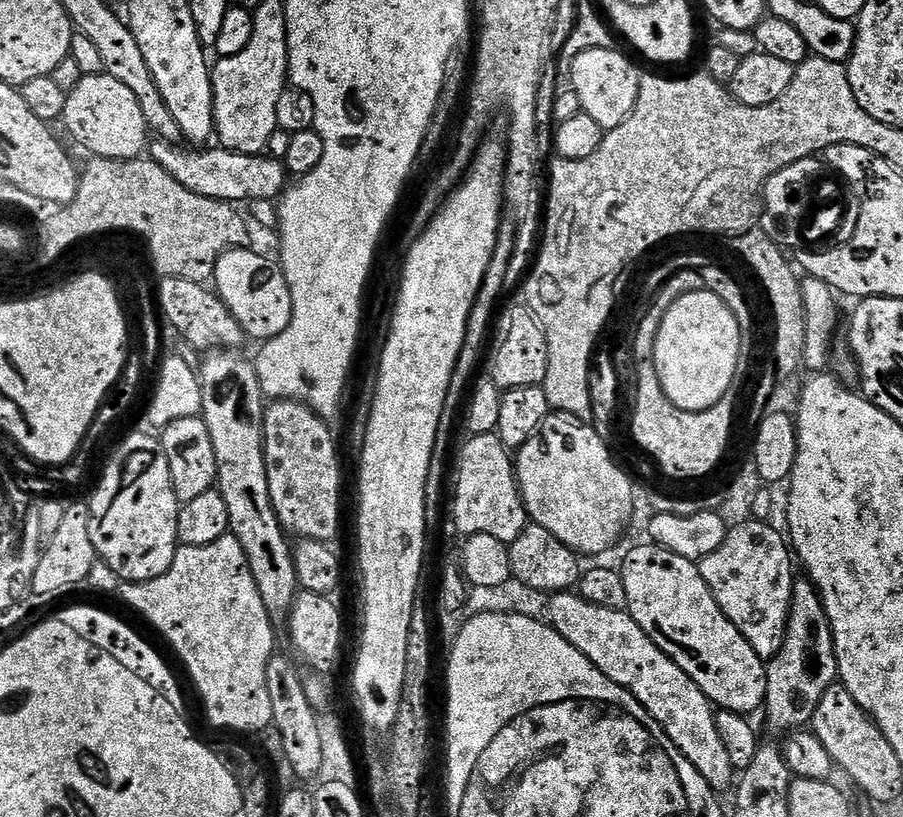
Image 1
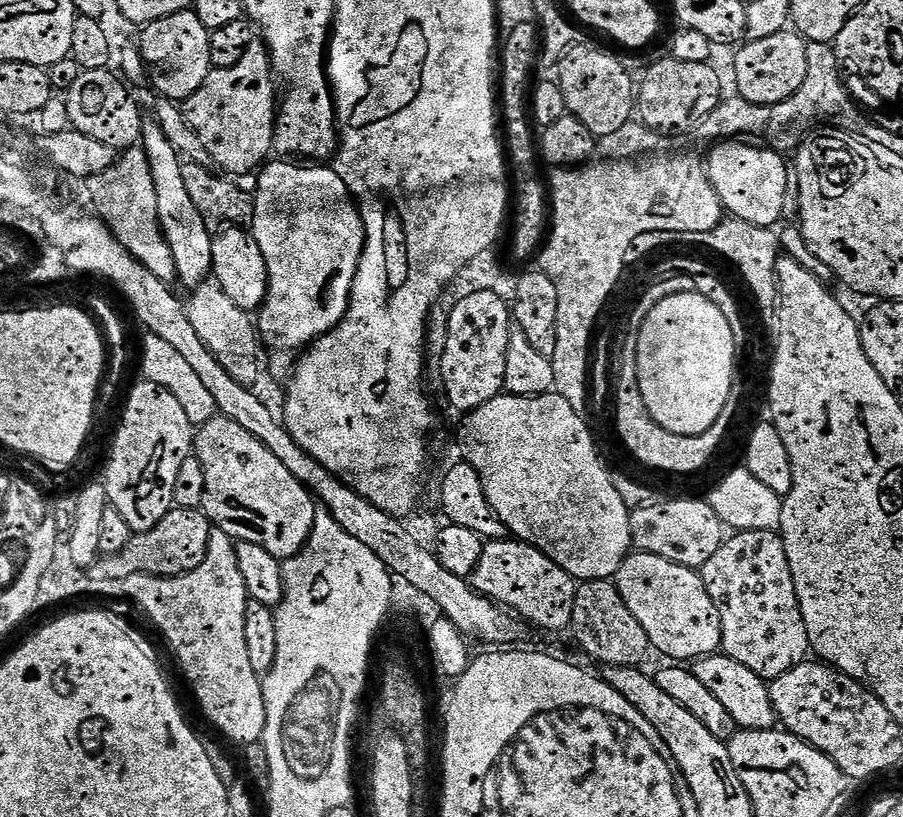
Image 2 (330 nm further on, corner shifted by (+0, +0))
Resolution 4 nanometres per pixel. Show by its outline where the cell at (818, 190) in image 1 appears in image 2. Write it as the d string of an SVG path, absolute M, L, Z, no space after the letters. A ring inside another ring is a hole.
M720 142L713 148L716 149L706 156L708 180L724 205L725 213L754 226L776 226L788 200L788 184L790 188L790 168L784 165L785 157L752 142Z

